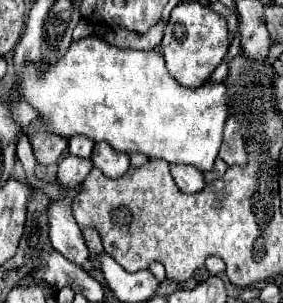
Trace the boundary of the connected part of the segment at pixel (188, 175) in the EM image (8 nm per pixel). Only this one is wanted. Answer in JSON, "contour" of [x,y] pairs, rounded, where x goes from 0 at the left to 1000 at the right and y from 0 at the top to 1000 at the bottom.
{"contour":[[[604,545],[604,578],[647,637],[703,637],[731,611],[717,591],[717,571],[703,584],[703,558],[689,558],[689,551]]]}

